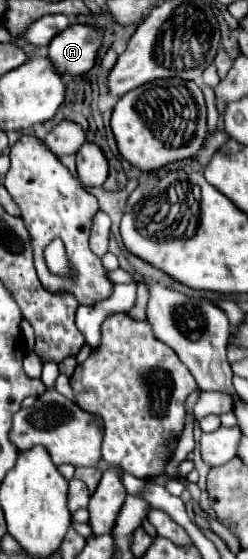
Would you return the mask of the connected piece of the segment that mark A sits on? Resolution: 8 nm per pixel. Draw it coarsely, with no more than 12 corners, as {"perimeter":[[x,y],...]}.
{"perimeter":[[76,24],[50,40],[46,58],[58,74],[94,66],[100,32]]}

